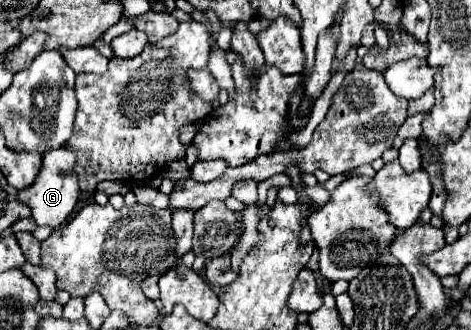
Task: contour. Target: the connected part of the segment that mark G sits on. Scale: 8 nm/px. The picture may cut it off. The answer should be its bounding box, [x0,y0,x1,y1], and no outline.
[18,148,78,230]

